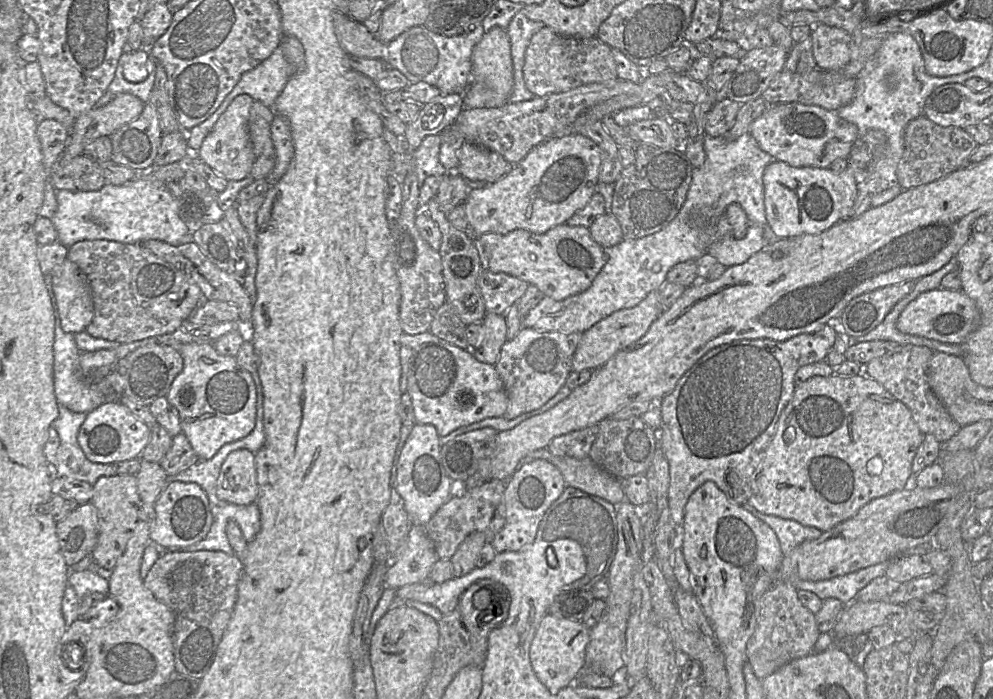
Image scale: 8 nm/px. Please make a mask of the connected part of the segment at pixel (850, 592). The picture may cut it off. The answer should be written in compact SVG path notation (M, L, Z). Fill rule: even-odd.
M890 561L881 563L851 572L845 575L836 576L821 581L797 580L792 585L796 590L809 591L817 595L821 600L835 598L845 606L856 599L857 593L876 577L885 575Z

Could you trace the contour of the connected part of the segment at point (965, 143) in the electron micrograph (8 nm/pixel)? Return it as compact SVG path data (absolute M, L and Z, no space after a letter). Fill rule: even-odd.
M924 115L911 120L904 130L904 151L896 169L899 185L905 190L946 176L968 164L968 158L977 145L963 128L943 127Z

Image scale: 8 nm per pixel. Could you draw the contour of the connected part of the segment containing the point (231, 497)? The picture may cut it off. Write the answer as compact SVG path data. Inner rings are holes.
M238 449L227 456L217 478L216 494L220 500L236 505L256 502L258 484L255 453Z

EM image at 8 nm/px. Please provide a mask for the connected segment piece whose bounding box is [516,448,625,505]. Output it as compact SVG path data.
M543 448L525 456L518 463L516 470L536 459L544 459L555 465L568 486L598 496L613 505L619 505L625 500L621 480L596 465L589 457L576 459L555 456L548 448Z

